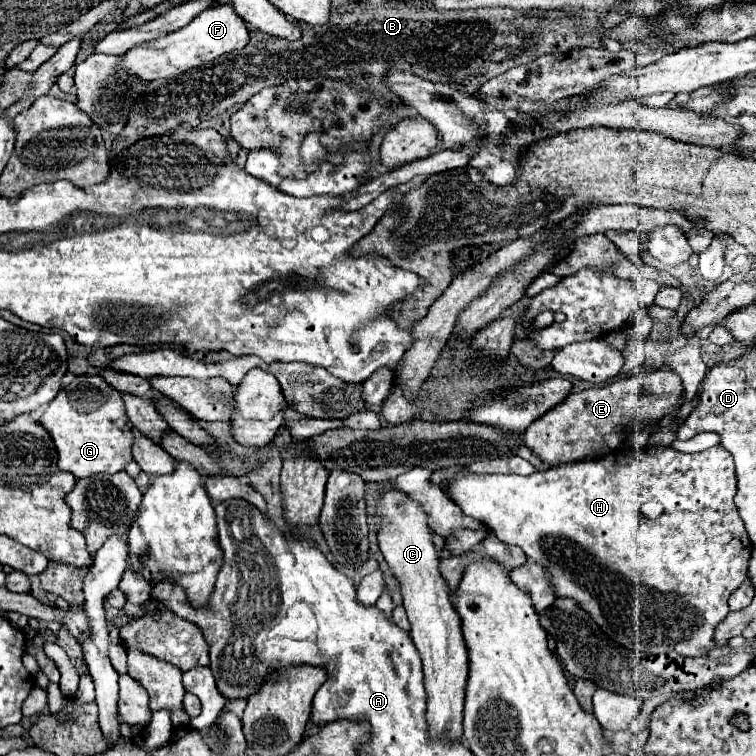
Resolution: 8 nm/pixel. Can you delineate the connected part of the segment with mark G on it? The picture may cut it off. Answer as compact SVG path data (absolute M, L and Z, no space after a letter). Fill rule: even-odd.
M74 376L74 380L58 392L56 400L48 404L38 424L42 424L54 440L60 456L58 468L72 472L76 478L120 472L132 458L132 432L122 396L100 376Z

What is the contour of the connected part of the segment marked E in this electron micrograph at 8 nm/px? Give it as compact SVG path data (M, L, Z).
M672 370L650 372L650 376L630 376L604 386L592 386L570 394L558 408L542 420L530 424L524 444L544 464L564 464L594 456L600 450L616 450L628 436L644 430L664 416L684 394L680 376Z

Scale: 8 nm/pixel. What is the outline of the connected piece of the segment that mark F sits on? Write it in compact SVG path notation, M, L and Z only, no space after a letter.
M214 6L206 12L198 14L190 24L176 32L160 34L158 38L138 44L130 48L126 54L120 56L120 62L116 70L122 70L126 74L138 76L140 80L158 80L158 78L174 78L182 74L188 68L200 66L204 62L210 62L226 52L244 48L248 44L248 28L242 18L236 16L232 8L226 6Z

